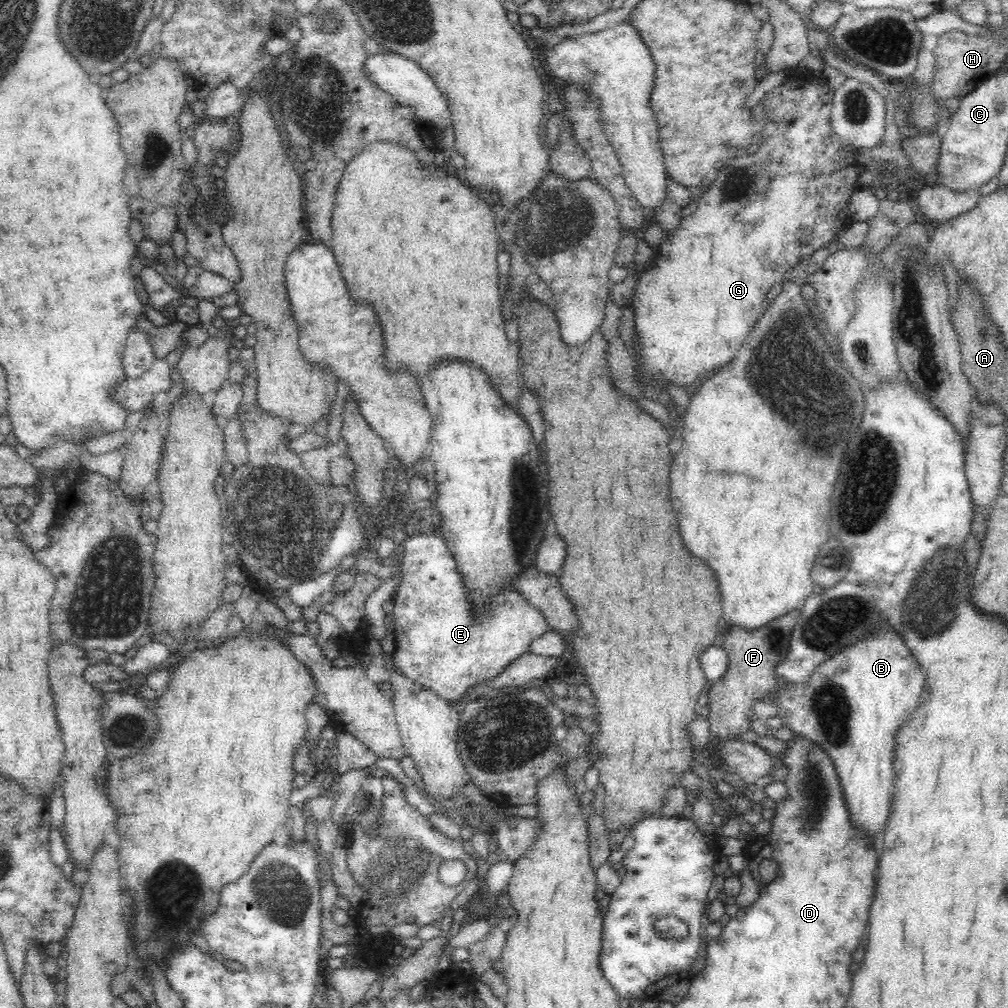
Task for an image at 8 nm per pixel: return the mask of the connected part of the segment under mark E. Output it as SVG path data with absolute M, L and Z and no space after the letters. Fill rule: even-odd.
M434 529L411 530L402 542L400 552L402 559L399 570L402 576L392 596L394 609L391 622L396 638L396 650L391 656L389 666L396 668L420 687L431 690L438 698L456 700L470 688L470 684L474 686L478 682L494 678L496 674L500 674L502 668L506 668L519 655L526 653L534 638L550 630L544 615L528 604L512 585L506 585L504 594L492 600L485 615L474 617L471 597L460 579L454 557L448 552L444 539Z

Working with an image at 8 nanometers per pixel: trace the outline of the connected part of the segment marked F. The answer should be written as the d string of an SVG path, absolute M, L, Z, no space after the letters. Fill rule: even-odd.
M800 608L796 611L789 612L779 619L771 620L762 628L755 631L746 631L740 627L729 627L724 637L723 649L728 653L729 663L726 674L718 682L709 683L707 692L709 693L709 741L707 742L708 755L718 760L721 764L722 771L727 770L723 758L717 752L717 746L726 740L740 740L745 733L752 731L750 723L752 722L754 703L762 701L770 701L773 694L777 693L782 688L782 683L786 683L780 678L775 671L778 663L781 663L787 655L792 638L793 628L796 626Z

